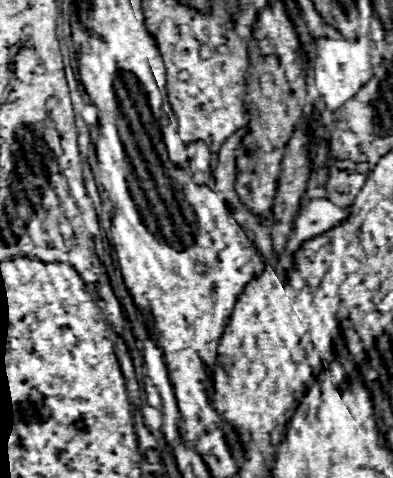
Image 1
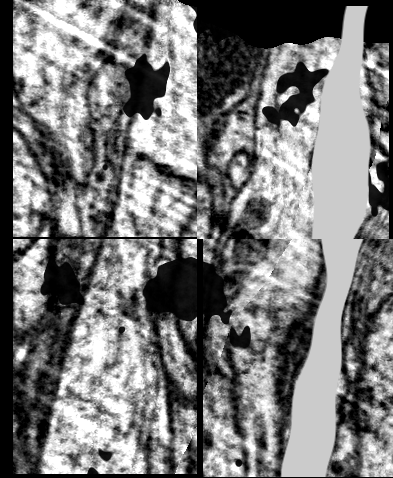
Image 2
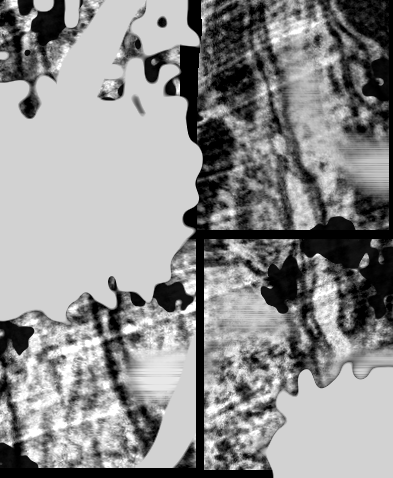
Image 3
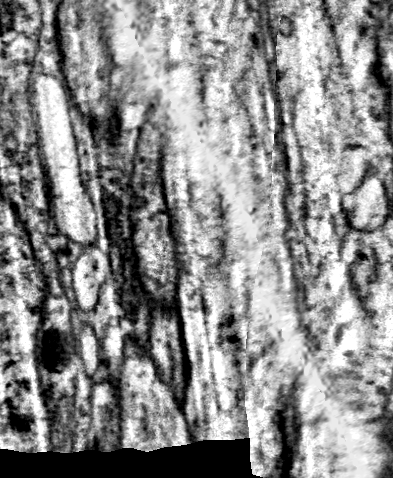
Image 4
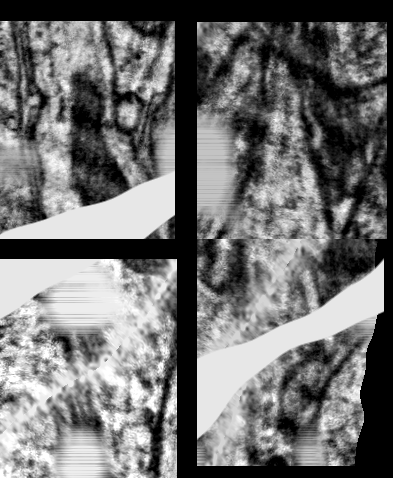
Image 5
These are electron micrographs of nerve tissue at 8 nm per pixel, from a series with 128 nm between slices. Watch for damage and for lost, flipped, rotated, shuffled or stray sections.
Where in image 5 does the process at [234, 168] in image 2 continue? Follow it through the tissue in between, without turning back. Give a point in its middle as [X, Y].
[127, 110]

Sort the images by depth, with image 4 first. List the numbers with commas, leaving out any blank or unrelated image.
4, 3, 2, 5, 1

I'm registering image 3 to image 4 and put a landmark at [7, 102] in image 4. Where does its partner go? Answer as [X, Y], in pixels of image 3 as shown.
[258, 198]

